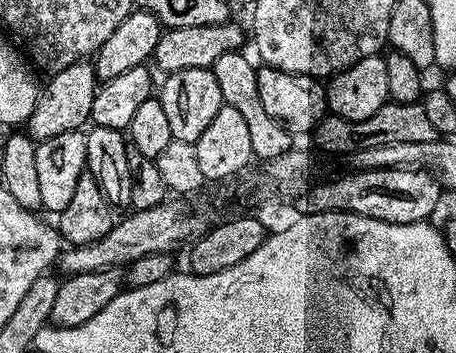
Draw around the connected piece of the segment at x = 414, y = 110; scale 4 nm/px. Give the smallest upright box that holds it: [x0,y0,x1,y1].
[313,102,440,158]

